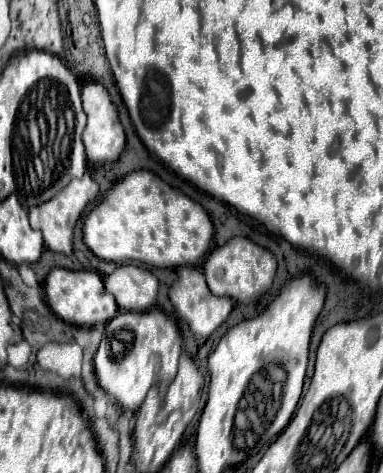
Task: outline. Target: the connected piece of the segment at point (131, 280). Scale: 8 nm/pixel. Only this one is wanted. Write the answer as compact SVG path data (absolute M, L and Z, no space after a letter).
M122 264L104 278L104 290L114 296L120 310L144 312L156 304L158 278L146 268Z

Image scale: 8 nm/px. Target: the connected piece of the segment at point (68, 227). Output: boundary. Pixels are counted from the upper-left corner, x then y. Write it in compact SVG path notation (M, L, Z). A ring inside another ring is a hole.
M86 172L80 180L72 180L66 188L62 188L52 200L40 204L38 208L32 208L30 210L30 226L34 230L40 230L42 232L44 244L46 244L48 250L60 252L60 254L72 254L72 230L74 230L80 214L96 198L98 198L98 184Z

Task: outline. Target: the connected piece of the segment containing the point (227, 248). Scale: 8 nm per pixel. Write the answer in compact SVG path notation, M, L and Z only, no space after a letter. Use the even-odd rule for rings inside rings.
M236 236L208 254L204 262L204 276L208 288L216 296L228 296L234 298L234 302L250 304L260 300L270 290L276 276L276 258L266 248L254 244L252 240Z

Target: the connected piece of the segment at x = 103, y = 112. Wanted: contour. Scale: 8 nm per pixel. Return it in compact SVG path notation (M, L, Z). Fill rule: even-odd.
M100 82L84 84L82 102L88 114L88 124L82 134L88 160L96 164L116 162L124 150L126 136L106 88Z

